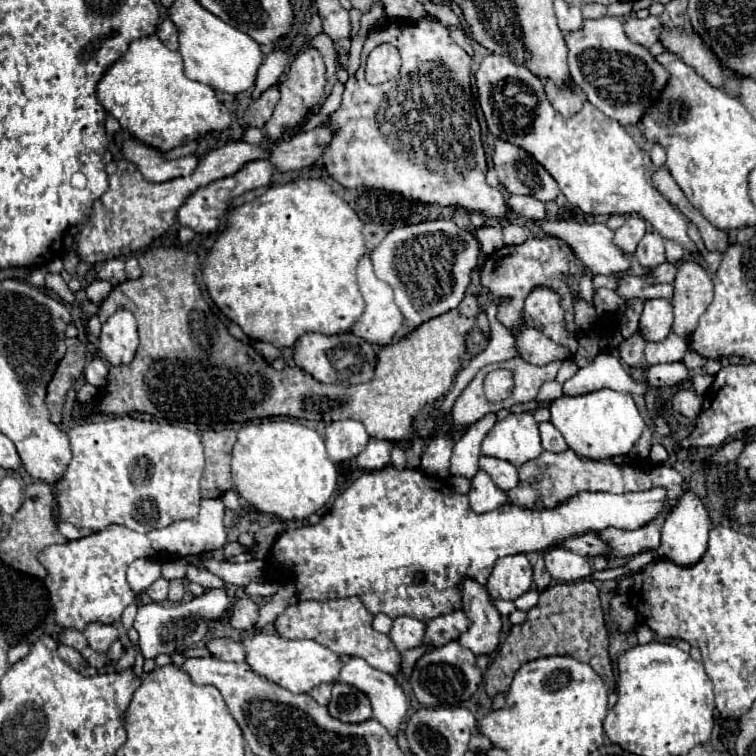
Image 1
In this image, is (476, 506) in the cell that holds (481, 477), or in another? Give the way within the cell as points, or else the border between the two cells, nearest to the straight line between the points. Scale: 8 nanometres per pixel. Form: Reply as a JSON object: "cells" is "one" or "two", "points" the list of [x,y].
{"cells":"one","points":[[481,496]]}

